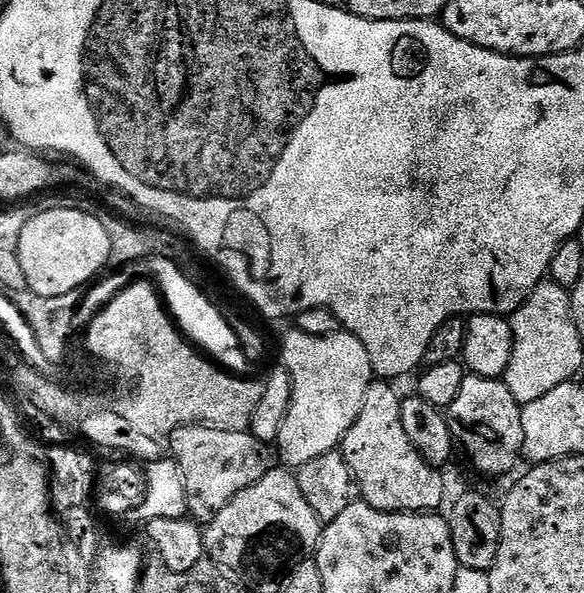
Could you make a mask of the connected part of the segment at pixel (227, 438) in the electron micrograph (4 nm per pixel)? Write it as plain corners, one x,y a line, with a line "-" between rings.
184,425
169,434
167,449
177,462
183,475
183,487
187,491
187,513
194,522
208,523
251,483
259,483
271,468
265,454
266,442
253,437
252,432
223,431
210,425

